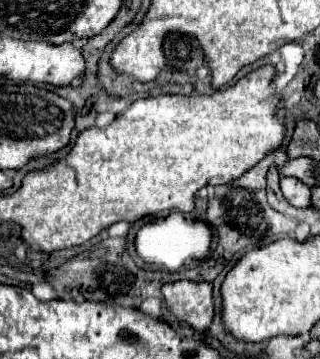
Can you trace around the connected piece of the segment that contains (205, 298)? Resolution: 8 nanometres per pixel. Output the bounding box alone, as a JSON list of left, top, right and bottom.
[162,281,214,331]

